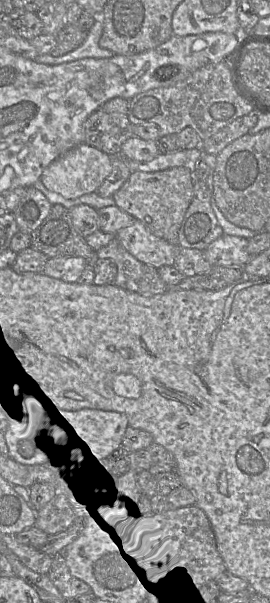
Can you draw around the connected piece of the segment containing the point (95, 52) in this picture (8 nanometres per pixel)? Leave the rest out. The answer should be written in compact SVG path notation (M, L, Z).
M96 17L95 23L89 30L87 38L84 42L71 52L68 52L62 56L53 56L51 54L39 55L34 59L37 63L43 63L48 65L57 65L61 63L68 63L84 58L110 58L114 54L112 51L101 48L99 46L99 40L103 32L103 23L99 17Z

